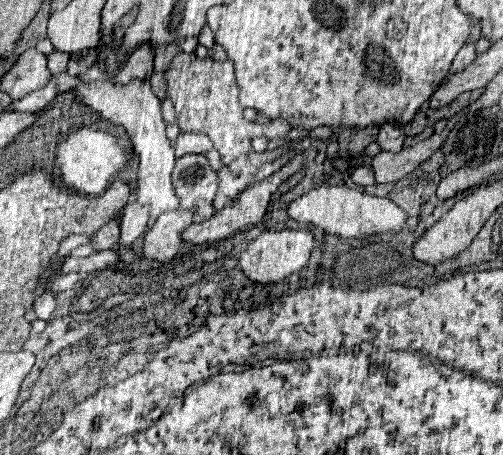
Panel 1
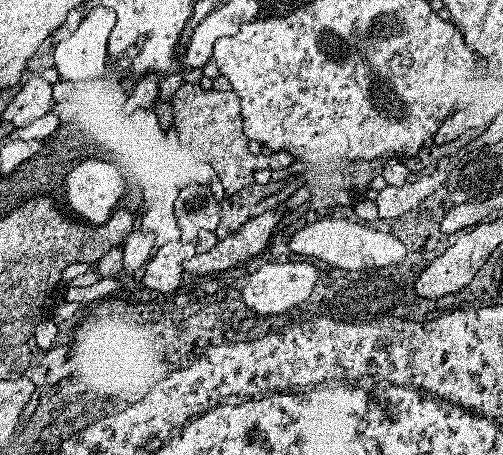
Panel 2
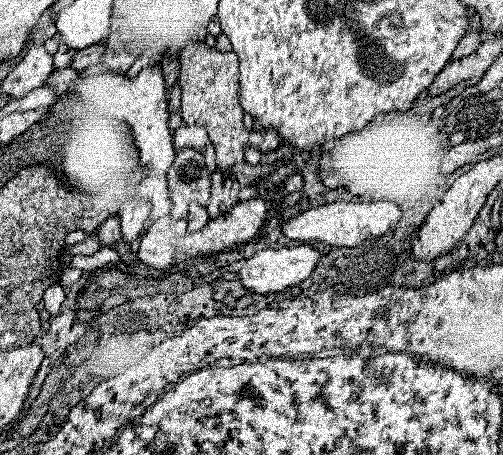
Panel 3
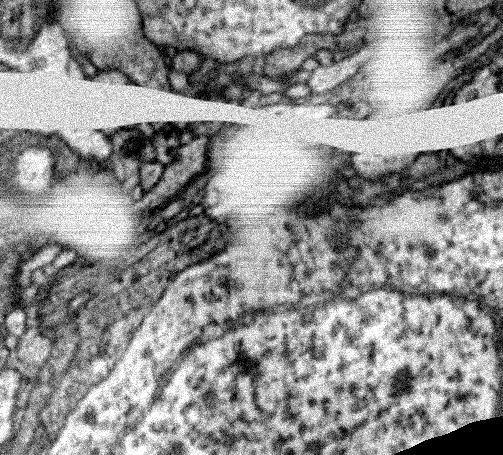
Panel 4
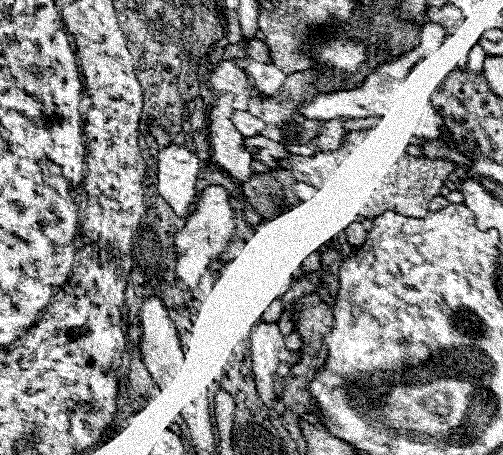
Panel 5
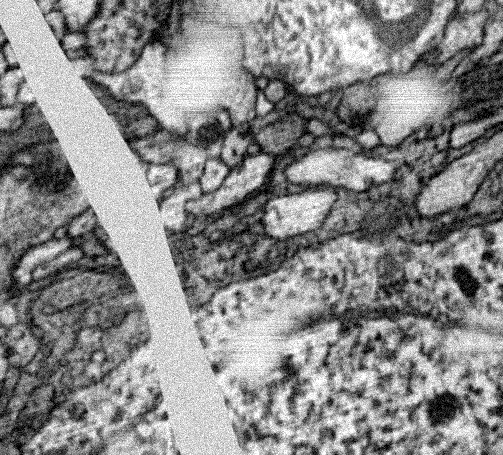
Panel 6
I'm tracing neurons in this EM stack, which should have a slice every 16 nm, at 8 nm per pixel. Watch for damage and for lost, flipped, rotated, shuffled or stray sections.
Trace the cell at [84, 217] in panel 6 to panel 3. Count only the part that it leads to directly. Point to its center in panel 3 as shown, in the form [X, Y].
[108, 234]

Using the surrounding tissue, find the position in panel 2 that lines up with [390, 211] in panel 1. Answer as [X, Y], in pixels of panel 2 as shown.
[392, 246]

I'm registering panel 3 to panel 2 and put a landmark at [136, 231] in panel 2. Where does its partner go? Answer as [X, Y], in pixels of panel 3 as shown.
[130, 201]

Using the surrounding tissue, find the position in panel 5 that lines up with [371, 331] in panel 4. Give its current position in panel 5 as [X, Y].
[41, 246]

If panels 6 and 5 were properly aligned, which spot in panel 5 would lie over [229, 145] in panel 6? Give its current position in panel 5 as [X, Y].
[272, 145]

